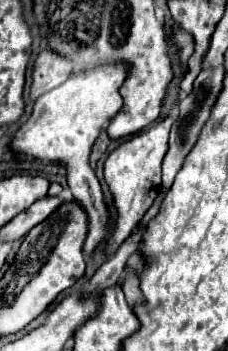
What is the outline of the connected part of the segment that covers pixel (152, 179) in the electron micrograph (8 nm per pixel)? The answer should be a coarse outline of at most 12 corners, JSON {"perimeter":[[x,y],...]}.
{"perimeter":[[175,105],[121,143],[103,169],[119,211],[113,253],[159,195]]}

